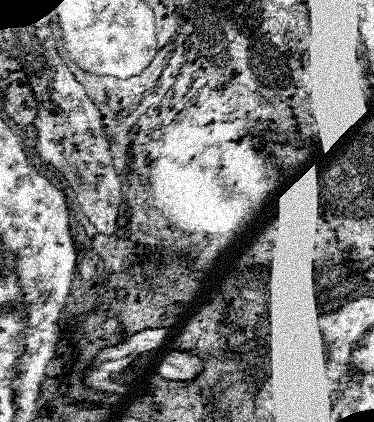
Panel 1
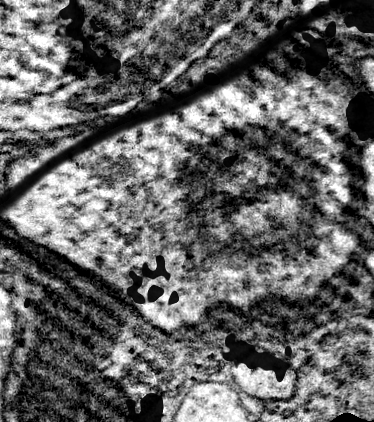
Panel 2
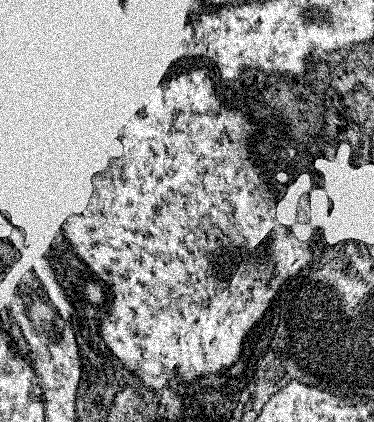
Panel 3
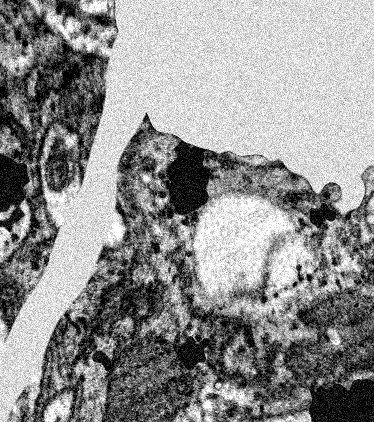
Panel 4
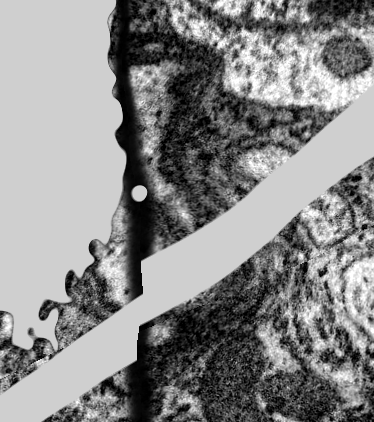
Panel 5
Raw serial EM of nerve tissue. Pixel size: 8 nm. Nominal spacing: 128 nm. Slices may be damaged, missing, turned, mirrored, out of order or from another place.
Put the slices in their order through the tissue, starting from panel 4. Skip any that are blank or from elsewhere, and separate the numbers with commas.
4, 1, 5, 3, 2

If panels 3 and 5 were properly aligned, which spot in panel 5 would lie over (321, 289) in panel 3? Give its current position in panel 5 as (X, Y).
(264, 344)

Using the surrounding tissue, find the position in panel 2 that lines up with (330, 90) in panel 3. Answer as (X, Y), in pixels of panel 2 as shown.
(344, 315)

